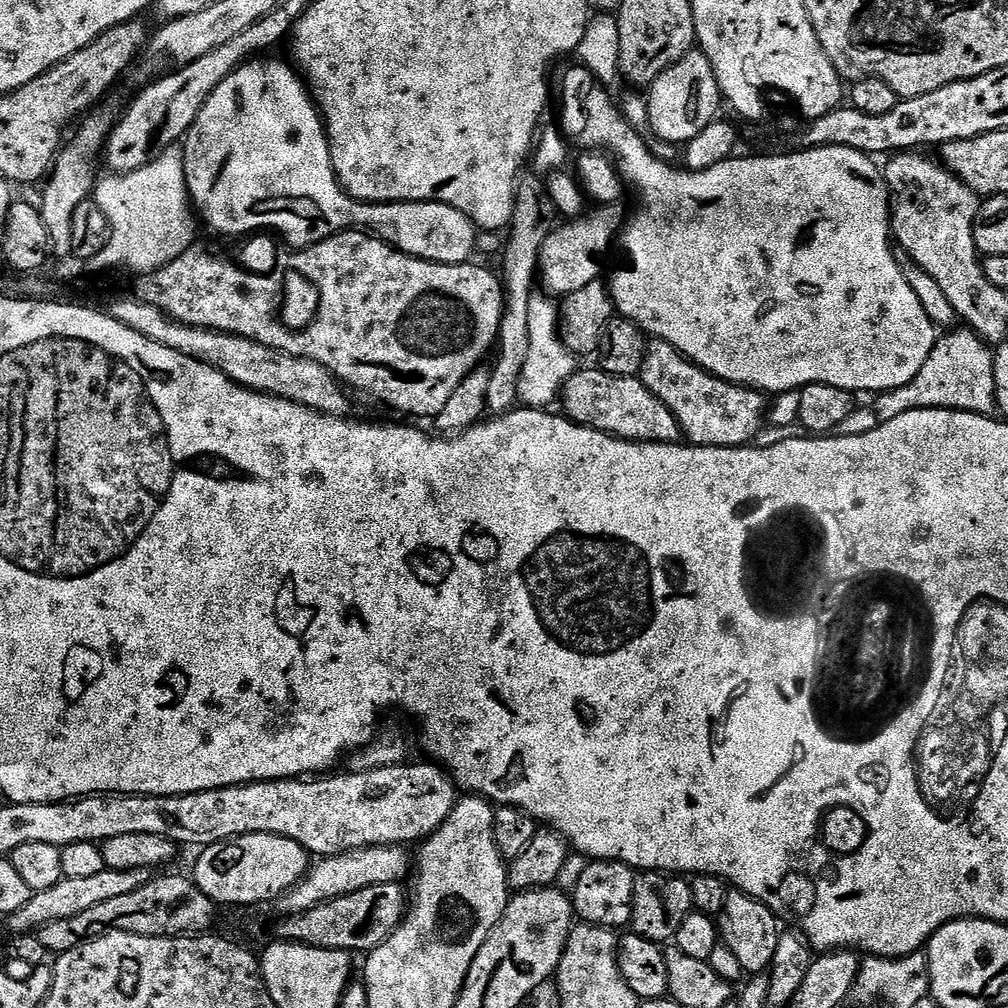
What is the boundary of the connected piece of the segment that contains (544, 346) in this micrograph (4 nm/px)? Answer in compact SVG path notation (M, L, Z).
M534 294L530 298L530 350L526 350L526 366L520 375L519 403L526 408L551 409L552 403L561 399L564 383L578 367L576 357L560 336L558 304L547 294Z

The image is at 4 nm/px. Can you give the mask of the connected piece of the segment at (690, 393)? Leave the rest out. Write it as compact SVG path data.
M648 340L646 358L640 367L640 380L666 402L666 410L674 414L680 423L680 431L687 443L701 448L743 448L751 445L765 431L770 400L765 393L744 384L732 384L728 380L710 374L693 364L670 342Z

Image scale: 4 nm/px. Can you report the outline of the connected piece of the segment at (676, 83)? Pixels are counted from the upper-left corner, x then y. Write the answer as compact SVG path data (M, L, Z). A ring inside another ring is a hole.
M699 50L687 52L679 62L667 68L647 89L646 99L651 135L677 146L686 146L698 138L698 134L702 134L702 130L721 115L722 97L714 78L714 66L710 66L710 58Z

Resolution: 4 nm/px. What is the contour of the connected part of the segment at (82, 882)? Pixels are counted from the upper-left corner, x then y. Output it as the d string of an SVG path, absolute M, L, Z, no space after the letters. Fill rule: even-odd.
M104 868L102 874L93 874L90 878L62 879L50 890L33 892L30 902L14 910L14 914L6 917L9 933L12 934L36 934L42 926L50 922L58 922L62 918L74 918L74 914L82 914L85 910L91 910L93 906L99 906L102 902L110 902L110 898L118 898L121 894L134 894L134 890L141 888L150 879L147 868L138 870L110 870Z

